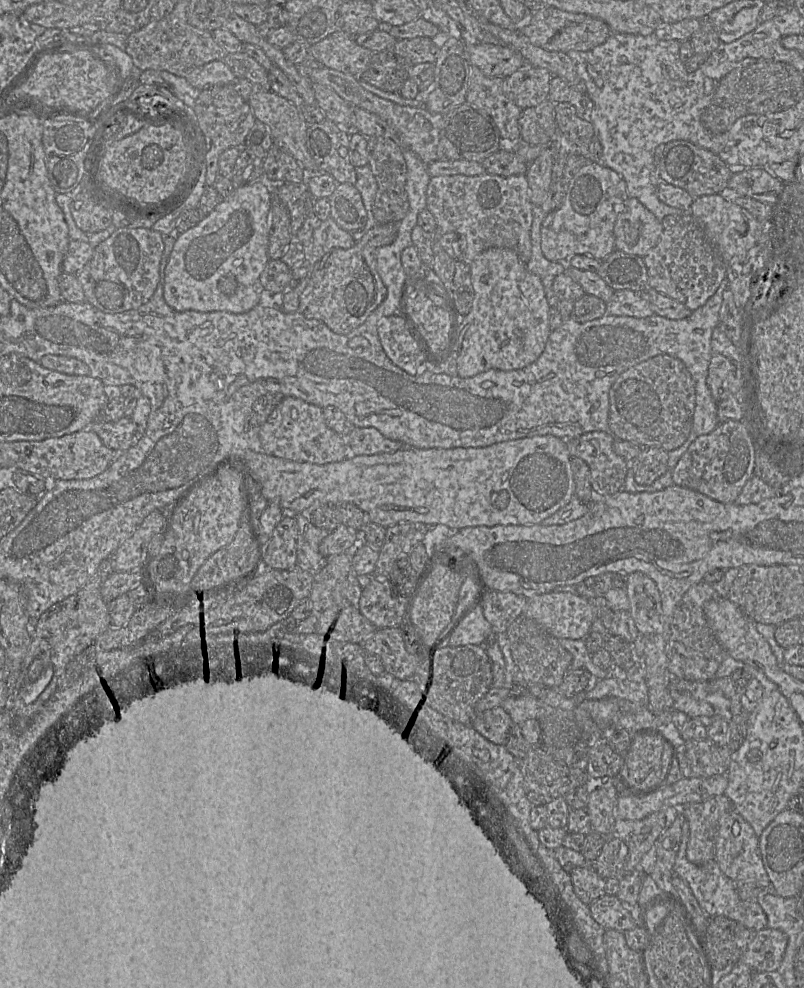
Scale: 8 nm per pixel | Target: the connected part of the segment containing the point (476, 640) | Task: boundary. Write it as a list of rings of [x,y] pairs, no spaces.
[[[481,604],[475,607],[459,624],[445,645],[451,647],[482,645],[493,637],[493,629],[483,615]]]

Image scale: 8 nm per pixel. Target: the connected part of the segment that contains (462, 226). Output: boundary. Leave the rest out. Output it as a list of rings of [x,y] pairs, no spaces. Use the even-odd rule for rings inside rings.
[[[484,173],[478,176],[443,175],[431,177],[426,190],[426,208],[435,218],[440,233],[456,233],[464,238],[462,259],[472,262],[483,251],[498,247],[517,253],[525,264],[531,258],[533,207],[526,174],[501,176]]]

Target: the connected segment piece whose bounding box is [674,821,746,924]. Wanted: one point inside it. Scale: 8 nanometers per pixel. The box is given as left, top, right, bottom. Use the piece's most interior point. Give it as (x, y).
(717, 895)

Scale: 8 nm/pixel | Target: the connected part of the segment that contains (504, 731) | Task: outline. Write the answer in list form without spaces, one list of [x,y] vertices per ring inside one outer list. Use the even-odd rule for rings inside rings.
[[[500,706],[476,714],[471,726],[489,741],[505,745],[512,726],[515,725]]]

